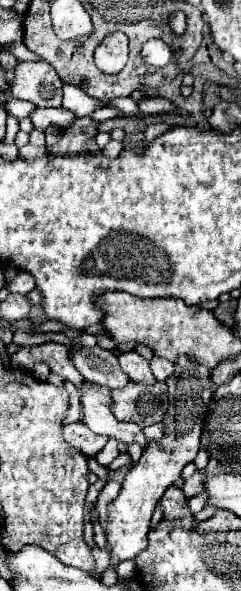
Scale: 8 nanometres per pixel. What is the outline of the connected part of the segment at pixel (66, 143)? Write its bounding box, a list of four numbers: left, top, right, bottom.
[47,117,99,156]

